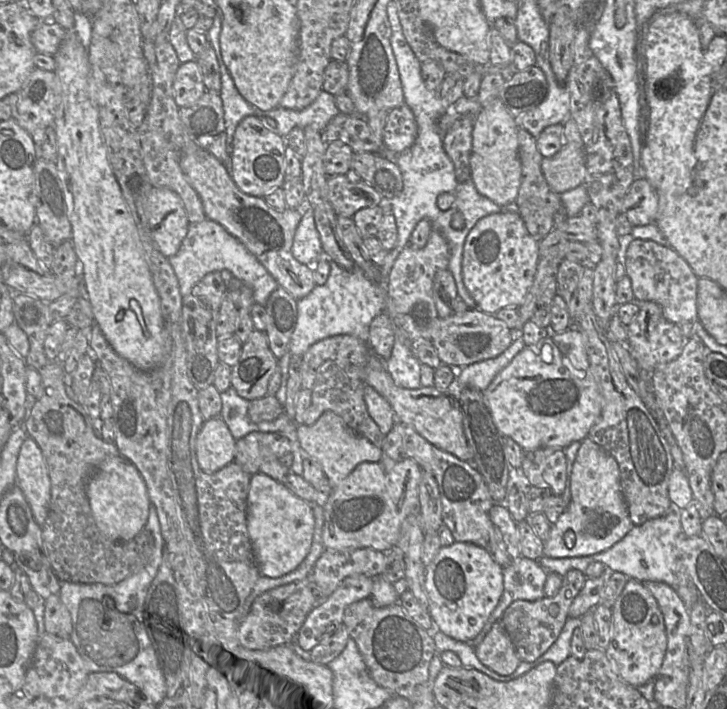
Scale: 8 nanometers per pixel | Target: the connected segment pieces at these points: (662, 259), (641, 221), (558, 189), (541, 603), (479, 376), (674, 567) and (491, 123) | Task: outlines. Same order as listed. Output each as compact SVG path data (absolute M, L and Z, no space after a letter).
M633 239L626 247L622 265L631 280L635 301L653 301L661 306L664 317L686 329L690 335L692 324L699 320L697 311L698 279L688 262L672 247L653 240Z
M644 176L634 179L621 201L619 213L624 214L633 227L655 223L658 195Z
M567 119L563 123L564 136L561 149L541 163L543 175L557 194L583 185L586 178L586 158L583 140L576 123Z
M569 571L563 577L562 586L555 596L536 601L516 600L504 611L500 622L521 662L534 662L557 640L569 618L570 607L583 588L586 579L587 576L581 571Z
M516 335L511 345L499 356L458 369L459 385L481 392L486 391L496 375L525 347L520 335Z
M672 503L665 516L648 520L638 526L635 525L623 539L611 548L599 554L592 555L594 562L601 562L611 570L623 573L629 579L635 579L640 582L666 583L678 593L686 608L690 610L690 608L692 608L692 606L700 599L700 596L690 576L689 583L687 583L687 578L682 575L682 572L685 572L685 568L682 559L679 558L679 548L682 540L684 540L687 535L684 533L681 526L680 512L681 508Z
M498 98L474 116L470 155L471 179L480 194L503 209L513 208L516 204L522 181L517 133L516 119Z

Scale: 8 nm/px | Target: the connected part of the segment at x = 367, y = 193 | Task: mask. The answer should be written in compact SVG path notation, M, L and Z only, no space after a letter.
M346 175L327 178L327 192L336 216L352 218L362 208L379 206L382 196L363 181L352 183Z

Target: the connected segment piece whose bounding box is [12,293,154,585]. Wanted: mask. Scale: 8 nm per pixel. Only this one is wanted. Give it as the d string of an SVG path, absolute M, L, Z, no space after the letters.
M13 293L12 304L14 322L29 340L29 353L24 362L40 374L44 386L43 395L38 400L27 395L28 411L20 428L35 440L47 462L51 500L41 532L48 559L60 581L117 584L148 564L154 551L154 536L149 530L143 530L130 540L114 541L98 529L86 486L100 464L120 455L119 451L114 444L107 444L96 436L88 413L67 396L62 363L50 359L45 353L44 342L50 325L47 322L48 304L23 293Z

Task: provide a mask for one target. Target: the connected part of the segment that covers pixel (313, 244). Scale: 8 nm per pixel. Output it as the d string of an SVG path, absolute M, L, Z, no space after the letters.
M306 210L295 231L292 254L296 260L307 266L314 266L323 255L320 236L312 210Z

